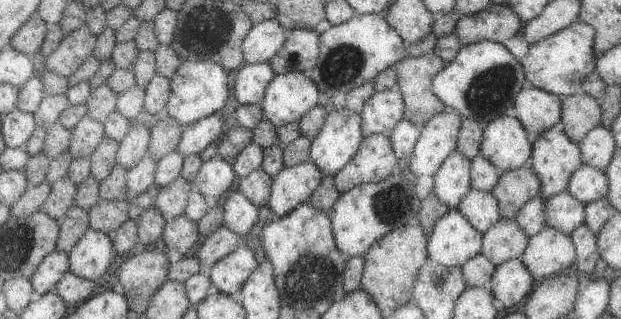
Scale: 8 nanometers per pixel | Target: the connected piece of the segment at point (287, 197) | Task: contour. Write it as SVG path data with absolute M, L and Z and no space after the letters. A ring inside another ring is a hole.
M309 161L282 167L272 177L266 205L277 217L281 217L305 202L321 178L320 171Z

